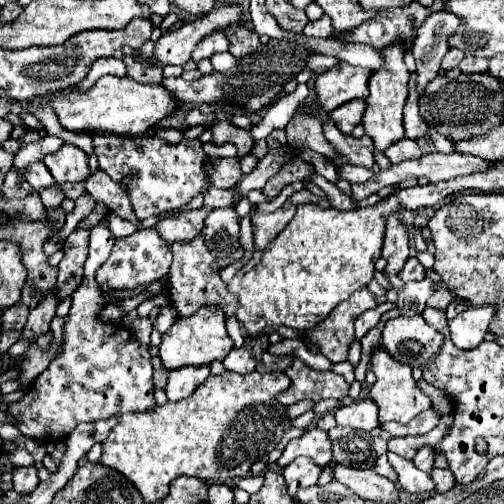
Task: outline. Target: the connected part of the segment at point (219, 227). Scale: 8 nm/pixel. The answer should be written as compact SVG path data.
M216 208L204 220L204 240L218 258L232 256L240 248L240 218L234 208Z

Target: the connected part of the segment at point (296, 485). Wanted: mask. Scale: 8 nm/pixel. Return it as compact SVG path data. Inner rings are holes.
M300 456L294 462L290 462L284 468L284 478L286 478L286 486L288 486L290 496L294 498L296 490L300 490L300 488L314 486L318 482L320 472L322 472L322 466L318 466L312 458Z

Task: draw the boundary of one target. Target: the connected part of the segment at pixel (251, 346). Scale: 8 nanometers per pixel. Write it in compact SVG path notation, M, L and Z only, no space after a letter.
M260 334L252 342L244 344L242 348L238 348L238 350L232 348L228 352L228 356L222 360L222 364L230 372L238 372L238 374L254 372L256 364L260 362L262 354L266 352L266 348L268 348L268 336L266 334Z

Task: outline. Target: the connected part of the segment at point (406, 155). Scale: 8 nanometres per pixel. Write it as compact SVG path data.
M402 138L402 140L398 140L398 142L394 142L392 146L388 146L386 150L384 150L384 154L388 156L388 160L392 162L392 164L400 164L402 160L410 160L410 158L420 158L420 146L414 142L414 140L410 140L410 138Z

